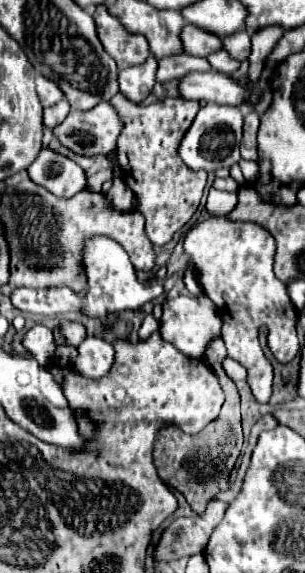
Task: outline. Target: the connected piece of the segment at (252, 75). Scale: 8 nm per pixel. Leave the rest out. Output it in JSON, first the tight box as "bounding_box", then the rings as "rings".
{"bounding_box":[249,27,283,83],"rings":[[[265,27],[257,33],[251,35],[251,55],[249,55],[249,83],[257,83],[261,79],[261,71],[263,71],[263,61],[265,57],[271,53],[271,49],[275,47],[275,43],[279,41],[279,37],[283,35],[281,27]]]}

